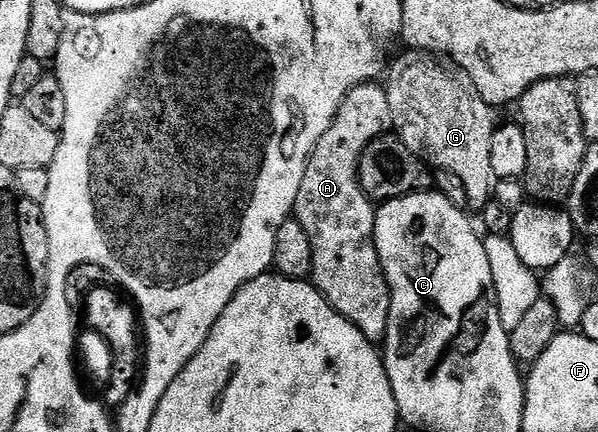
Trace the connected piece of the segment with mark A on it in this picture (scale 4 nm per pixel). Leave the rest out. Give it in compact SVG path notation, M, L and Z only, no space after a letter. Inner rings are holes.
M377 82L362 83L353 87L344 97L328 133L320 137L316 149L310 154L308 165L304 169L304 181L300 181L300 193L296 193L296 205L293 218L304 225L308 241L312 241L312 282L326 300L343 315L348 322L356 325L369 343L378 345L385 340L390 312L390 286L386 274L382 272L382 263L378 259L378 250L374 240L375 204L371 203L358 180L358 162L360 153L374 139L387 134L393 128L392 109L388 109L388 97L385 86Z

